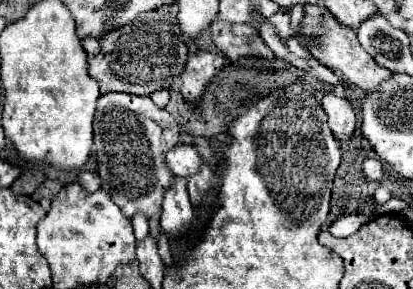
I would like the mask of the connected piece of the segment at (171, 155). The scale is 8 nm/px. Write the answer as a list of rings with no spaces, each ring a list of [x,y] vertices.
[[[177,145],[163,155],[163,161],[175,175],[181,177],[189,177],[201,167],[201,157],[193,145]]]

